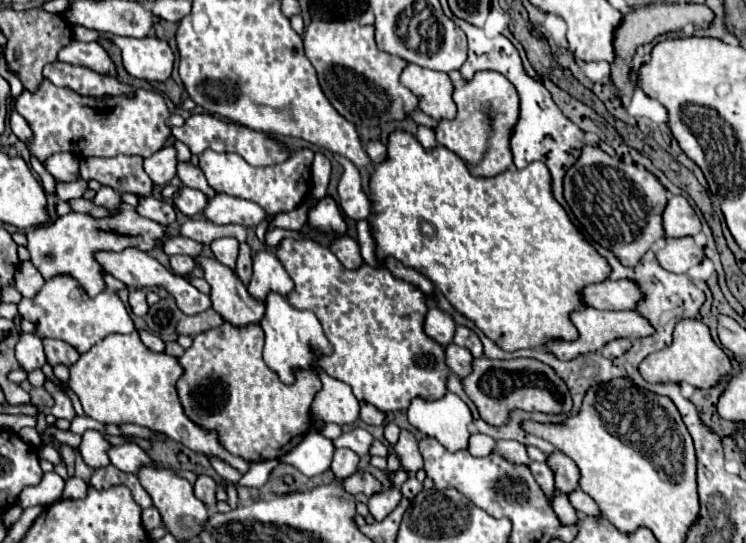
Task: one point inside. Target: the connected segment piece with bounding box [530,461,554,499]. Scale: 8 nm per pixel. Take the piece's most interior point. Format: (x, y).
(543, 475)

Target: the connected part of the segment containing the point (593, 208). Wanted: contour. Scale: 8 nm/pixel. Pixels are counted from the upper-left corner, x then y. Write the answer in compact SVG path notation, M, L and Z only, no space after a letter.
M586 145L580 159L564 177L564 197L590 237L610 249L622 265L634 267L640 257L664 237L662 213L666 205L666 189L642 165L626 165L618 157L610 157L598 147Z

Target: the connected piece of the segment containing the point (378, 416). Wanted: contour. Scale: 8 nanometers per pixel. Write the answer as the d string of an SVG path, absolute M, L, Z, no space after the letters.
M362 405L362 409L360 409L360 419L364 421L364 423L368 423L368 425L384 425L386 423L386 413L384 411L380 411L380 409L376 409L374 405Z

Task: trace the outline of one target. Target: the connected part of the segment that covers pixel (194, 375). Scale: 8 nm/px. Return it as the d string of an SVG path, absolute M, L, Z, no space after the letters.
M224 323L216 329L208 329L194 337L194 343L186 353L178 359L184 367L184 375L178 379L176 389L182 401L186 415L218 433L220 443L232 453L246 461L266 461L280 459L288 451L292 451L306 435L310 427L310 403L314 393L322 387L320 379L312 371L296 373L298 381L294 385L284 385L280 377L264 363L262 359L264 347L264 331L260 325L248 325L244 329L236 329L230 323Z

